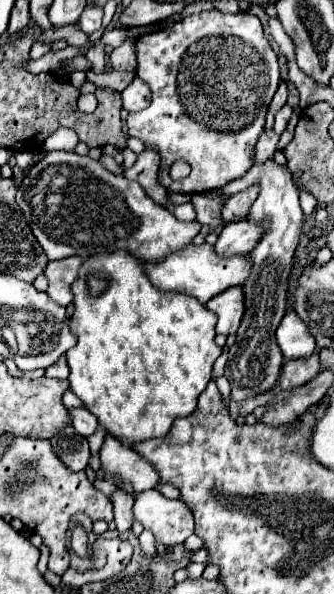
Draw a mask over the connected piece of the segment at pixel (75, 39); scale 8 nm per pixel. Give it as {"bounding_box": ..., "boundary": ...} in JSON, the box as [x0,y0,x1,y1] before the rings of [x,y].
{"bounding_box":[39,25,89,48],"boundary":[[[75,25],[45,30],[39,37],[39,40],[46,43],[61,39],[66,40],[68,45],[78,48],[89,43],[89,35],[83,33],[80,27]]]}

